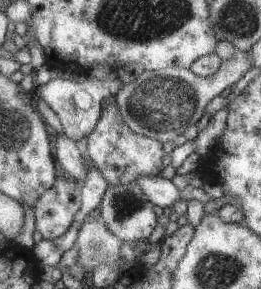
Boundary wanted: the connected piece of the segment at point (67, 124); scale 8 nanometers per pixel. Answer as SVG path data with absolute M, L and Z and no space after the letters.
M61 74L57 79L51 79L47 84L34 87L35 98L43 99L58 115L63 126L63 133L78 142L94 132L101 117L103 100L115 96L125 84L119 78L112 81L85 77L83 80L71 79Z

